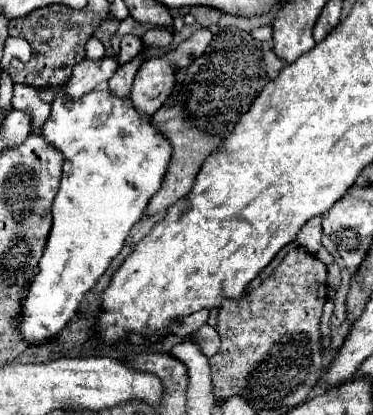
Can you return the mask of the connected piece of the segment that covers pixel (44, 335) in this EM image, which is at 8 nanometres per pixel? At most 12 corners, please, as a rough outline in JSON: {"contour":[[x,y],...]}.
{"contour":[[57,97],[53,227],[19,335],[51,343],[161,187],[129,97]]}

